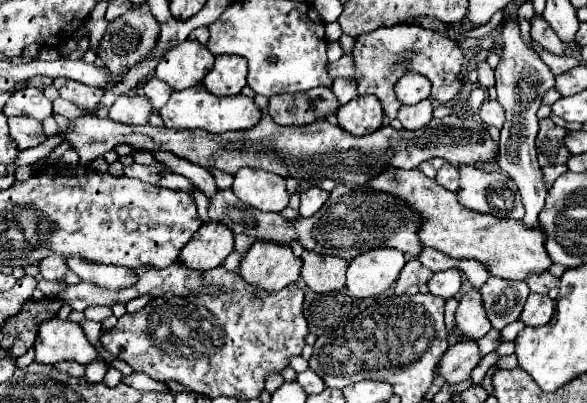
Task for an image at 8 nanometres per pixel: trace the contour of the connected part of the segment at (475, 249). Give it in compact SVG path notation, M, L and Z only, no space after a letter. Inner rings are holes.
M388 169L372 179L370 187L388 191L408 201L414 211L420 211L420 215L424 215L424 223L420 227L420 241L424 243L424 247L432 247L456 259L476 259L484 263L492 275L516 281L524 281L530 273L544 273L552 265L552 259L548 257L544 247L546 233L540 225L526 227L522 219L500 219L466 209L456 201L456 193L446 191L418 169Z

